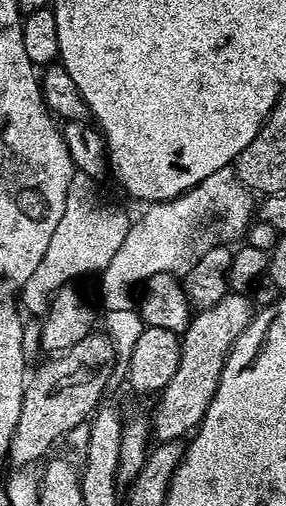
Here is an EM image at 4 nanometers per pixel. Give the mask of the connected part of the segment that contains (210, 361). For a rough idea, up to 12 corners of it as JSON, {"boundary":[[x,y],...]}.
{"boundary":[[243,294],[192,315],[181,366],[158,397],[156,441],[203,421],[231,347],[251,324]]}

